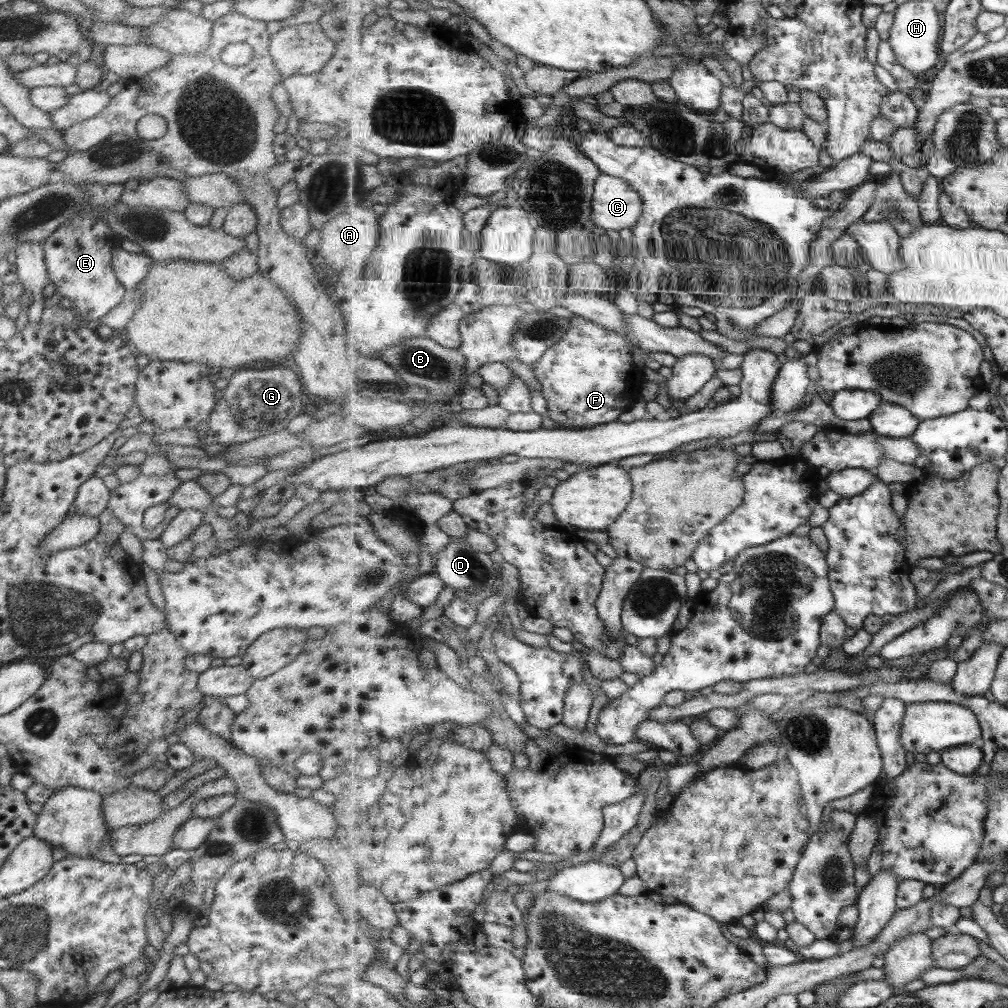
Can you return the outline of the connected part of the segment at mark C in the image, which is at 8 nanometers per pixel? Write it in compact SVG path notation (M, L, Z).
M602 173L594 190L591 221L600 228L630 230L643 216L644 198L627 181Z

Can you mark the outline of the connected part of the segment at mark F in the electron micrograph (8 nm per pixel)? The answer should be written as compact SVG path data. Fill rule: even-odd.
M583 317L568 318L567 334L532 364L542 395L547 399L546 416L555 421L559 428L593 429L595 426L615 422L623 412L627 412L635 402L639 402L640 388L645 379L643 368L633 362L629 343L623 335L595 321Z

